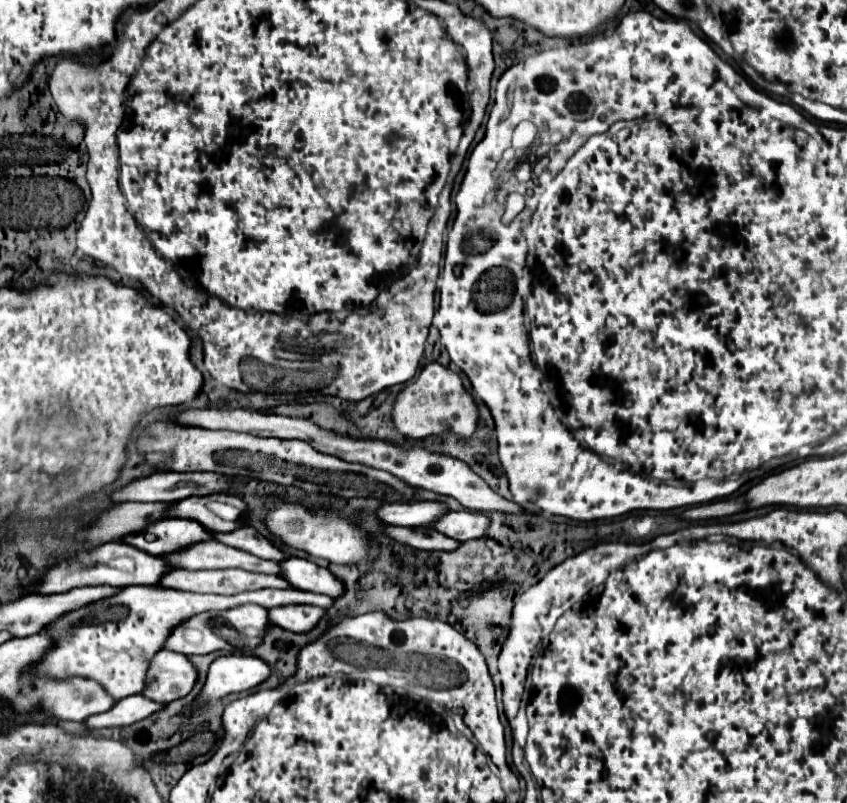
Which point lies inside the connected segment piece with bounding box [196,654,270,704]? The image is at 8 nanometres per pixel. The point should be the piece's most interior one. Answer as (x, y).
(228, 674)

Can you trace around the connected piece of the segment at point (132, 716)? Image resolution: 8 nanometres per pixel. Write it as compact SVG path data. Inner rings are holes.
M142 694L128 696L116 702L116 706L104 714L86 718L86 728L108 728L108 726L130 726L152 716L156 710L162 710L164 704L154 702Z

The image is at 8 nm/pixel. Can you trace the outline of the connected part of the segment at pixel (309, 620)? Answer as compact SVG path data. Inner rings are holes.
M280 606L276 610L268 610L270 620L284 630L304 634L310 632L326 614L326 610L318 606Z

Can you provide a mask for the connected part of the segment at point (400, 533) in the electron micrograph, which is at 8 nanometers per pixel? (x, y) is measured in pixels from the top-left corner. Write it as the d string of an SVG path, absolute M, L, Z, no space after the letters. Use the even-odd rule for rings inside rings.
M386 524L382 530L394 542L416 548L416 550L426 550L426 552L454 550L460 544L460 542L456 542L444 534L438 534L432 528L404 528L404 526L388 526Z

